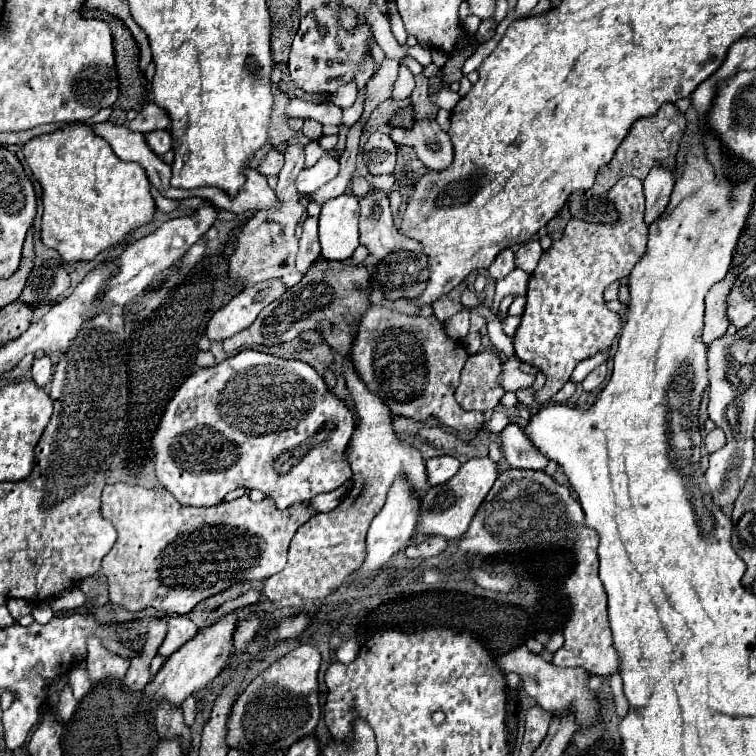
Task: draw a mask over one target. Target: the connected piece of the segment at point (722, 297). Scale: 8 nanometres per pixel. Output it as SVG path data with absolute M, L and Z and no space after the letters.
M730 270L726 274L724 280L720 280L718 284L714 284L710 288L710 292L706 294L706 318L704 318L704 342L712 344L718 336L722 336L728 326L730 326L730 318L726 314L726 306L728 306L728 294L732 290L732 284L738 280L736 270Z

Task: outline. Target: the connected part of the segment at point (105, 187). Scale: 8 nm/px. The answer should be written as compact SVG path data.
M90 124L62 126L54 132L30 138L22 146L24 158L42 186L42 242L60 252L64 262L94 260L102 250L120 244L132 230L148 224L156 204L150 196L150 182L140 164L120 160L102 136L94 136Z

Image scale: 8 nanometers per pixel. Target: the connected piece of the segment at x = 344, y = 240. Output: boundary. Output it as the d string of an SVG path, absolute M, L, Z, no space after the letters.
M354 194L328 200L320 212L320 248L326 260L348 260L358 248L360 204Z

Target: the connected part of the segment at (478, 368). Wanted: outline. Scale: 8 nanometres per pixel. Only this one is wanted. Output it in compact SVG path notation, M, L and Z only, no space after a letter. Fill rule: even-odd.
M486 350L486 352L478 352L478 354L470 356L466 366L462 368L462 376L460 376L462 382L456 390L456 400L466 410L480 410L480 412L494 410L498 406L500 398L504 396L504 388L498 384L500 374L502 374L502 360L498 358L498 354L494 350Z

